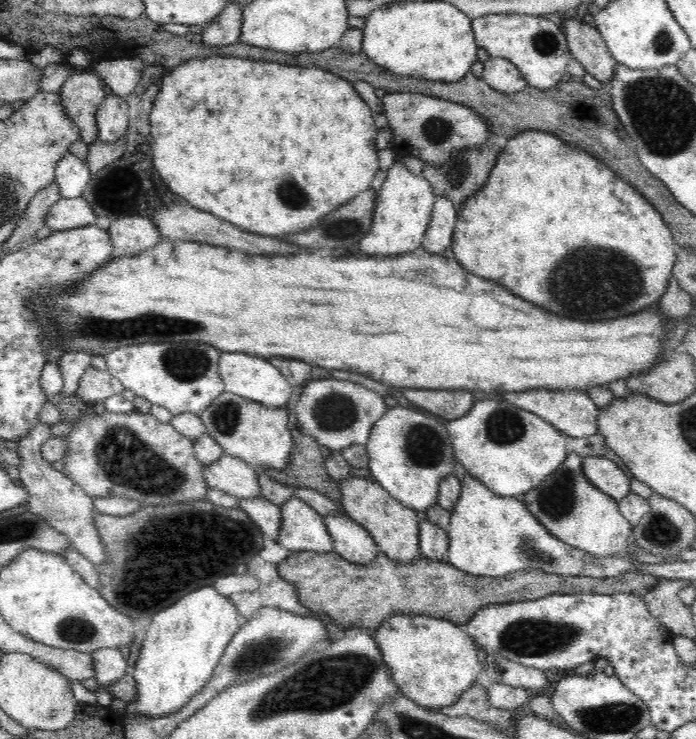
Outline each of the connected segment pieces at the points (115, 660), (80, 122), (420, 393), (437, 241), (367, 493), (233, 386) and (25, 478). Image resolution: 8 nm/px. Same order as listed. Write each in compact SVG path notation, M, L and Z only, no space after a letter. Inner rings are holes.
M98 648L92 650L90 655L92 655L92 668L96 669L95 677L98 683L108 686L126 674L128 664L119 648Z
M89 64L85 69L83 73L72 74L59 93L67 115L78 127L81 141L89 146L96 143L96 112L106 96L106 84Z
M403 389L404 398L410 400L414 406L441 416L448 421L466 416L474 402L473 394L469 390L430 390Z
M436 197L427 231L421 246L432 254L442 255L451 245L458 211L452 200Z
M356 473L339 484L340 505L352 520L362 525L376 541L384 555L400 564L418 560L422 553L419 547L419 519L416 511L396 500L378 481L369 474Z
M224 352L220 356L218 368L226 391L263 404L267 408L286 408L293 386L278 368L264 358L248 356L242 352Z
M38 424L38 428L30 429L23 437L18 438L16 454L21 458L18 466L19 477L29 494L28 511L41 516L52 528L64 533L69 544L80 552L94 566L102 565L108 560L98 529L93 524L93 498L84 489L70 480L63 471L58 471L42 458L41 446L53 435L49 431L51 425Z

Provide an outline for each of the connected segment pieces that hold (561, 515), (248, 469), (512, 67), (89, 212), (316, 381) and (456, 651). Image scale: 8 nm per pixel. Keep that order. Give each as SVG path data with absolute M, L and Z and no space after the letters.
M573 451L567 452L564 462L524 495L524 506L552 536L574 548L593 556L625 556L633 526L622 516L616 500L594 487L584 475L584 459Z
M224 453L216 462L203 465L203 477L209 488L238 499L261 496L255 467Z
M490 57L483 63L483 80L494 90L517 93L528 86L518 67L508 59Z
M62 197L48 209L45 226L54 232L65 231L94 224L96 217L92 207L83 197Z
M312 378L306 382L296 403L298 428L332 451L353 444L366 444L374 424L389 409L382 395L349 380Z
M400 612L381 622L372 635L395 686L426 709L454 704L482 671L472 637L464 627L443 618Z

